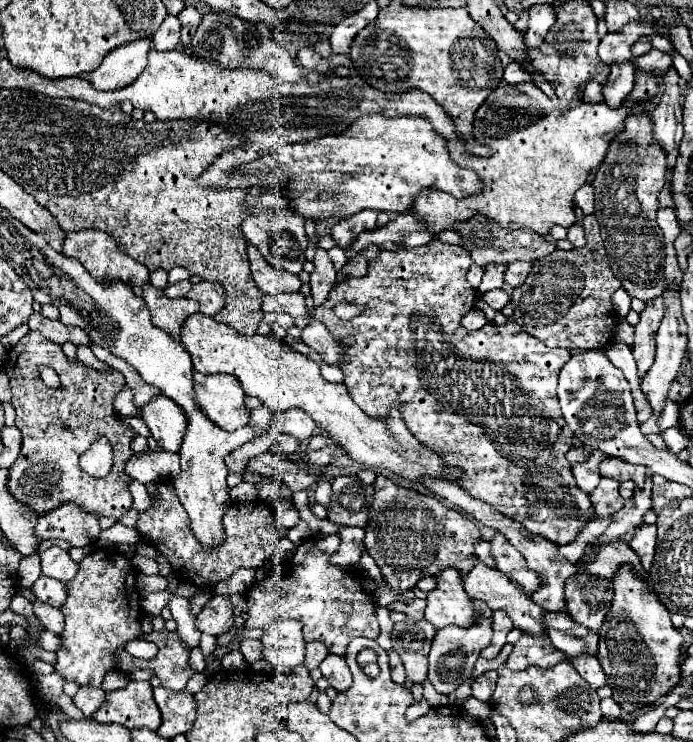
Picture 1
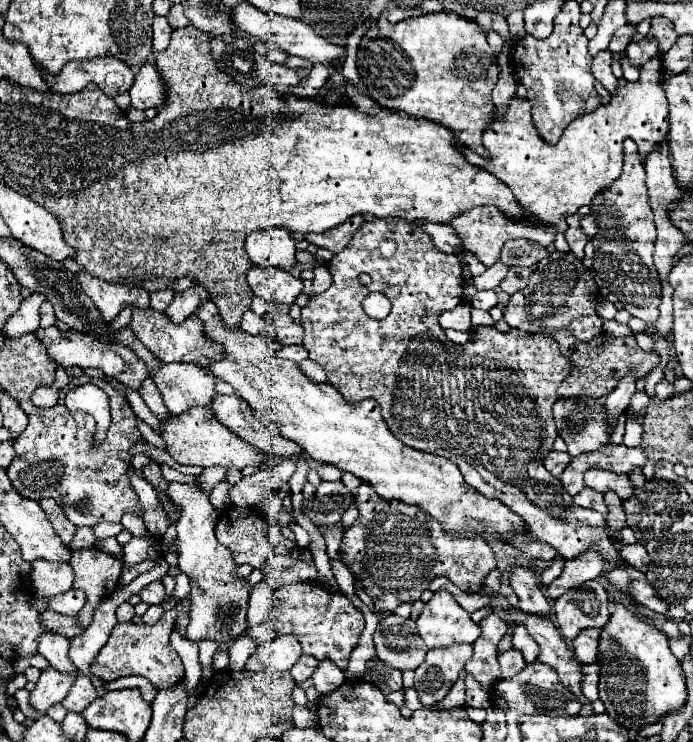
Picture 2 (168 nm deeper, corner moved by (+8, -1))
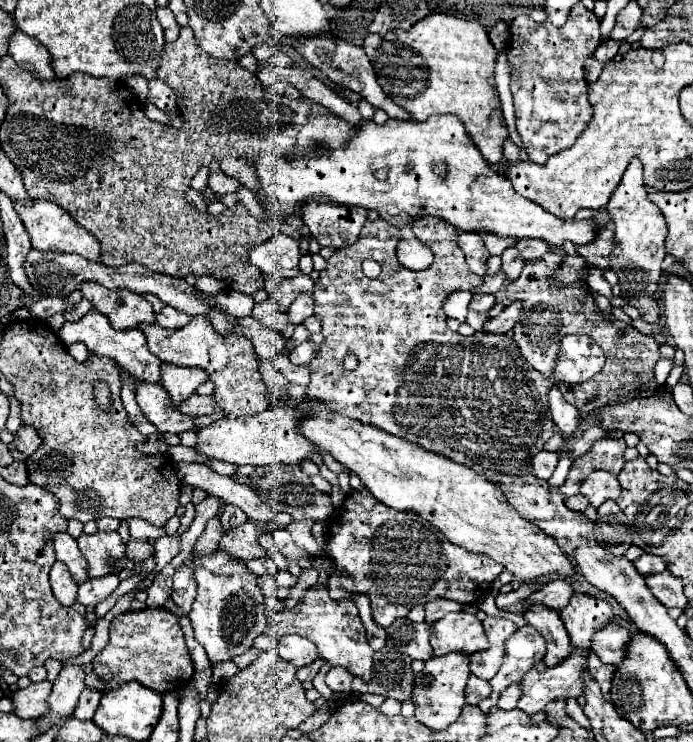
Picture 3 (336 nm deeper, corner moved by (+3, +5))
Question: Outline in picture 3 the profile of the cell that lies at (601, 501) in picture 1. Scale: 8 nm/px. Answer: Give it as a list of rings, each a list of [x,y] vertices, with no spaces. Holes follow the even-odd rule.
[[[576,494],[574,498],[566,498],[566,506],[574,512],[582,512],[584,516],[588,516],[588,520],[596,518],[596,510],[590,506],[590,502],[582,494]]]

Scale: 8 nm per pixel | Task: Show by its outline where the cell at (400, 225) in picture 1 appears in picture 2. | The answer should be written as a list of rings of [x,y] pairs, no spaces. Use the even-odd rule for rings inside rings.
[[[419,222],[419,228],[425,230],[431,236],[433,244],[439,250],[461,254],[463,244],[461,244],[461,240],[457,238],[457,234],[455,234],[455,230],[451,226],[447,226],[447,224],[433,224],[433,222]]]

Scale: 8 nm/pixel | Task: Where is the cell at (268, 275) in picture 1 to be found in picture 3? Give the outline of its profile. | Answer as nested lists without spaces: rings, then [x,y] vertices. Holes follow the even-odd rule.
[[[300,274],[296,278],[272,278],[264,276],[268,296],[278,304],[282,312],[288,312],[290,304],[298,298],[298,294],[312,294],[314,282],[310,276]]]

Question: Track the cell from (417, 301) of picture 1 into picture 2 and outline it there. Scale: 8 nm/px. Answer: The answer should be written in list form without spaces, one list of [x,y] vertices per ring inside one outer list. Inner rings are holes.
[[[397,218],[365,222],[347,248],[333,256],[329,268],[333,286],[319,296],[311,296],[301,314],[301,324],[305,326],[303,346],[309,358],[323,366],[327,382],[333,384],[347,402],[375,398],[381,404],[381,414],[389,430],[405,446],[455,462],[473,488],[509,506],[525,520],[531,538],[551,544],[563,558],[575,558],[593,546],[605,558],[605,572],[619,564],[621,558],[609,538],[605,516],[577,506],[573,496],[561,486],[561,480],[543,466],[545,456],[553,450],[553,442],[559,436],[551,406],[557,400],[559,382],[571,372],[571,364],[561,356],[559,344],[549,336],[527,334],[517,328],[503,334],[495,327],[485,326],[477,327],[486,328],[485,340],[479,332],[479,348],[453,344],[437,318],[443,310],[453,310],[463,300],[461,260],[457,254],[437,250],[415,222]],[[361,272],[371,276],[369,286],[359,284],[357,276]],[[371,292],[381,292],[391,300],[393,310],[387,318],[375,320],[365,314],[363,298]],[[521,398],[533,398],[533,412],[521,408]]]

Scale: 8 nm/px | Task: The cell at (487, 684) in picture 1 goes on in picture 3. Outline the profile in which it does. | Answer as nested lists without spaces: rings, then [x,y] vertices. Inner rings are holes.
[[[476,676],[468,678],[468,684],[466,684],[466,702],[468,704],[478,704],[480,700],[488,698],[490,692],[492,692],[492,688],[486,680],[480,680]]]

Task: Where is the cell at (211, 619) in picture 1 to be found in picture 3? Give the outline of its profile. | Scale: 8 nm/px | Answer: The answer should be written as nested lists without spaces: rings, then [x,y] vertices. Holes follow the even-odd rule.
[[[214,552],[212,556],[198,556],[194,580],[198,582],[198,596],[188,614],[196,640],[204,646],[208,660],[212,664],[234,660],[244,654],[256,636],[266,628],[264,614],[264,594],[256,586],[256,574],[252,574],[242,562],[236,562],[224,552]]]

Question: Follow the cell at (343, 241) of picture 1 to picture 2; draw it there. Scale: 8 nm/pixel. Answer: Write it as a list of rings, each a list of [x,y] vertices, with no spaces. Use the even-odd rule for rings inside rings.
[[[353,216],[347,222],[343,222],[341,226],[335,226],[333,230],[323,233],[310,232],[305,234],[305,238],[319,248],[327,248],[331,252],[341,252],[349,244],[353,234],[361,228],[361,224],[363,224],[363,216]]]

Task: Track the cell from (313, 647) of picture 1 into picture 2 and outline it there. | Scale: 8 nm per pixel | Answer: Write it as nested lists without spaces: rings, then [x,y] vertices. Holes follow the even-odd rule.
[[[303,654],[303,656],[295,662],[295,666],[291,668],[291,676],[295,678],[295,682],[303,682],[303,680],[307,680],[307,678],[313,674],[315,666],[317,666],[317,658]]]

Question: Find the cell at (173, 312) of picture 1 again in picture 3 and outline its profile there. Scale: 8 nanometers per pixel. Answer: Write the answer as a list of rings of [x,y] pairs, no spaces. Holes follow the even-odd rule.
[[[194,316],[190,324],[180,330],[164,330],[156,324],[142,324],[140,328],[148,338],[150,352],[162,362],[202,368],[216,384],[212,394],[216,406],[228,416],[254,416],[270,406],[268,396],[272,398],[272,394],[268,392],[268,386],[258,372],[258,358],[254,348],[244,336],[230,336],[230,340],[224,340],[224,336],[214,330],[208,316]]]

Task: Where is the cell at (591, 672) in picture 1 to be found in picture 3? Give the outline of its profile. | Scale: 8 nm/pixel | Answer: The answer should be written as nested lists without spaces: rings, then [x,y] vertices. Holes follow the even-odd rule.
[[[588,656],[588,670],[594,676],[594,680],[598,680],[600,688],[604,694],[610,692],[612,686],[612,676],[614,676],[614,666],[602,664],[602,660],[598,656]]]

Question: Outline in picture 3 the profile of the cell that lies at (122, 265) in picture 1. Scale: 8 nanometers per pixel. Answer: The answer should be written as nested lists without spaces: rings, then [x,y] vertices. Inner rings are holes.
[[[82,284],[80,292],[92,306],[104,314],[118,330],[138,328],[140,324],[154,322],[154,310],[140,294],[130,290],[108,290],[98,284]]]

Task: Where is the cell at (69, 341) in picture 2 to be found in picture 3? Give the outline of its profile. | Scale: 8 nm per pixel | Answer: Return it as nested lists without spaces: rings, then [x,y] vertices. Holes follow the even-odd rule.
[[[136,382],[136,400],[150,424],[156,426],[160,434],[182,434],[188,430],[198,430],[192,416],[172,410],[170,396],[162,384]]]

